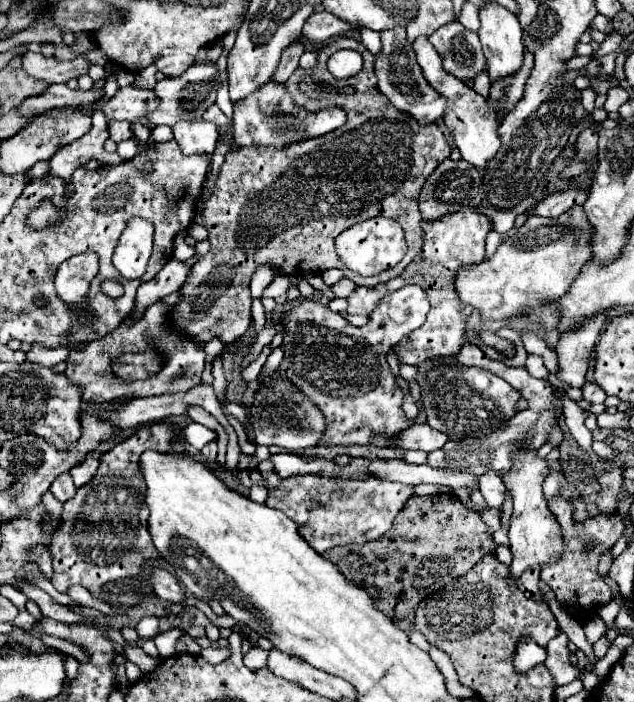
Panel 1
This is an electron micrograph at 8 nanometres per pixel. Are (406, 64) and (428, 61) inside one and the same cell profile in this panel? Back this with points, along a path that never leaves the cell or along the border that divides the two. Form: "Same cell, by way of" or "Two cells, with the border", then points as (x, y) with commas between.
Two cells, with the border (413, 44), (416, 62), (418, 62), (418, 66), (422, 69), (426, 82), (429, 82), (430, 86), (434, 88)

